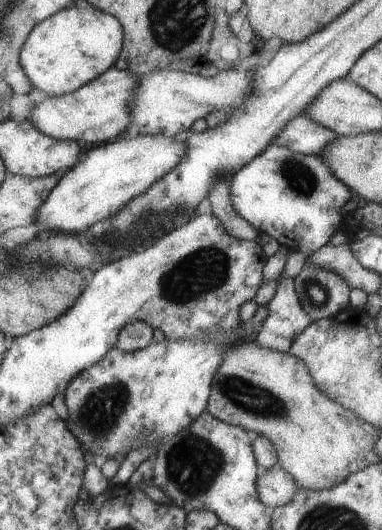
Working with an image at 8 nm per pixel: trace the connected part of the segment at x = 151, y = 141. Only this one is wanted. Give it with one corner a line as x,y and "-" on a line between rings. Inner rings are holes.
128,134
123,141
107,143
107,145
95,147
87,151
87,157
77,163
70,171
62,174
57,181
57,185
51,189
51,192
43,203
37,207
35,215
35,224
49,226
49,230
63,235
78,235
86,231
92,225
96,226
98,222
108,220
113,217
121,207
125,207
131,199
145,193
157,179
167,175
185,155
185,143
177,137
167,137
167,135
145,135
143,137
134,134

